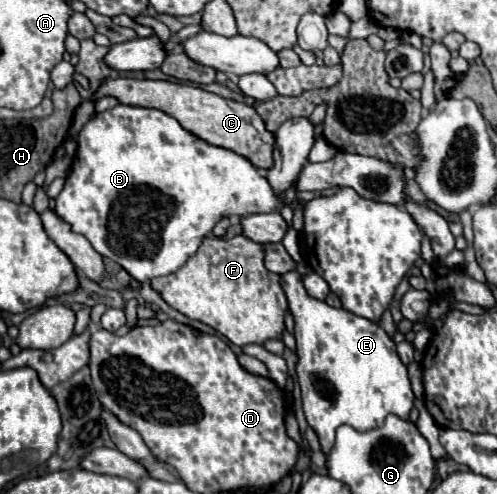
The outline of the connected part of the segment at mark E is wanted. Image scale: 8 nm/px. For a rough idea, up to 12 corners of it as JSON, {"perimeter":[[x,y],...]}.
{"perimeter":[[293,270],[297,380],[321,450],[409,420],[415,394],[377,324],[311,298]]}

